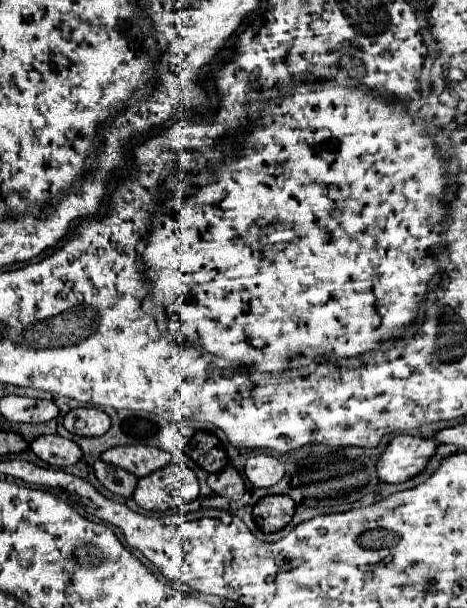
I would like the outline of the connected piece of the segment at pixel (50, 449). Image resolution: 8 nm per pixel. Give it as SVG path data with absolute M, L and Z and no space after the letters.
M40 436L30 444L30 448L40 460L60 468L76 464L82 458L78 444L62 436Z

